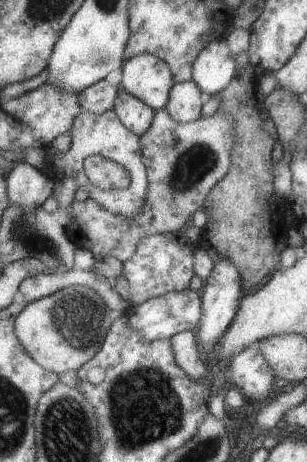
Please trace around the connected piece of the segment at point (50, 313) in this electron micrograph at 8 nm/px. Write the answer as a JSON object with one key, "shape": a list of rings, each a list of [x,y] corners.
{"shape":[[[71,286],[28,303],[18,315],[17,335],[27,352],[46,367],[46,370],[62,374],[68,370],[78,371],[82,365],[97,356],[117,318],[118,316],[96,289],[87,286]]]}

